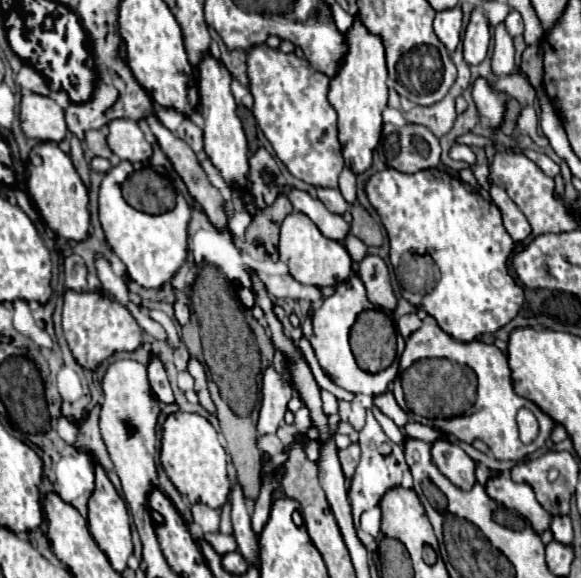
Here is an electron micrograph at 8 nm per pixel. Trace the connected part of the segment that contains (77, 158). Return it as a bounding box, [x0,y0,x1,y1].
[70,135,90,187]

